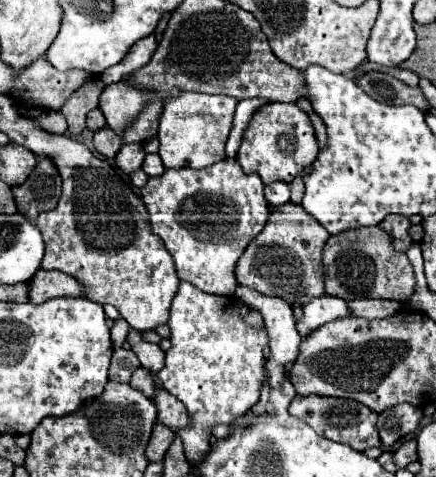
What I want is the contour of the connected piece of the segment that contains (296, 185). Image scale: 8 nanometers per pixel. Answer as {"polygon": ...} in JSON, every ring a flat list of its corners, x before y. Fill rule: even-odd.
{"polygon":[[305,167,305,169,291,181,291,201,293,201,295,205,301,205,301,199,303,199,303,193,305,193,303,177,307,175,307,169,311,169,311,167]]}

